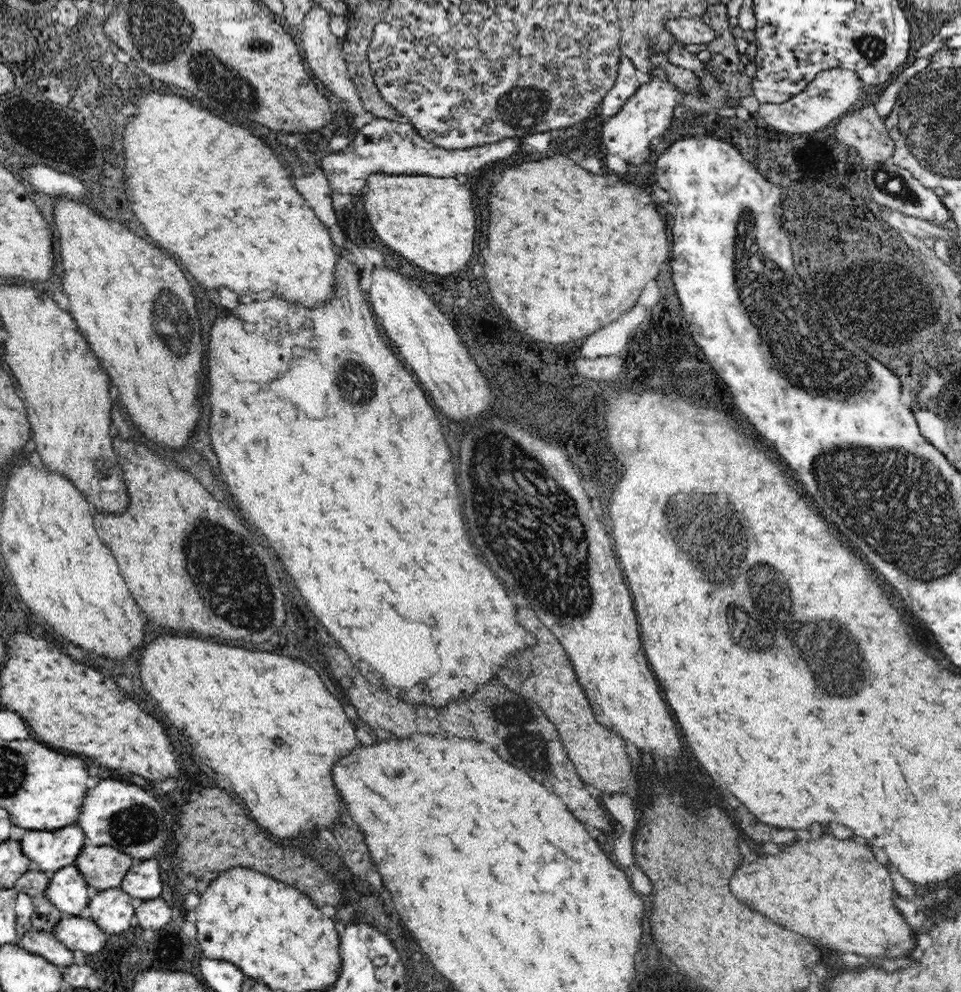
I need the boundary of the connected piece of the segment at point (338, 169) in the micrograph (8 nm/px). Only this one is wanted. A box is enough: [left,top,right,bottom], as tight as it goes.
[320,118,520,194]

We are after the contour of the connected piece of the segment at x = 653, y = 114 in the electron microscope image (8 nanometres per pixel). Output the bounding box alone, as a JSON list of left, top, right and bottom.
[602,69,680,164]

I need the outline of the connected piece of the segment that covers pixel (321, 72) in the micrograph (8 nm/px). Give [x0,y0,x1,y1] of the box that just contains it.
[300,6,365,117]

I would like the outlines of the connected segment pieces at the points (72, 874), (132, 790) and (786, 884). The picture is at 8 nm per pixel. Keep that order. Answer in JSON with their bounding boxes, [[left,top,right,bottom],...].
[[46,864,92,916],[78,780,168,861],[730,834,916,958]]

